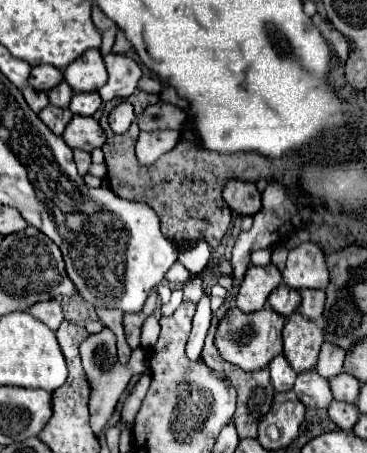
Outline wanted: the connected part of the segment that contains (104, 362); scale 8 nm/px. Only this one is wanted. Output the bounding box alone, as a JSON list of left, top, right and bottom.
[81,327,133,435]

